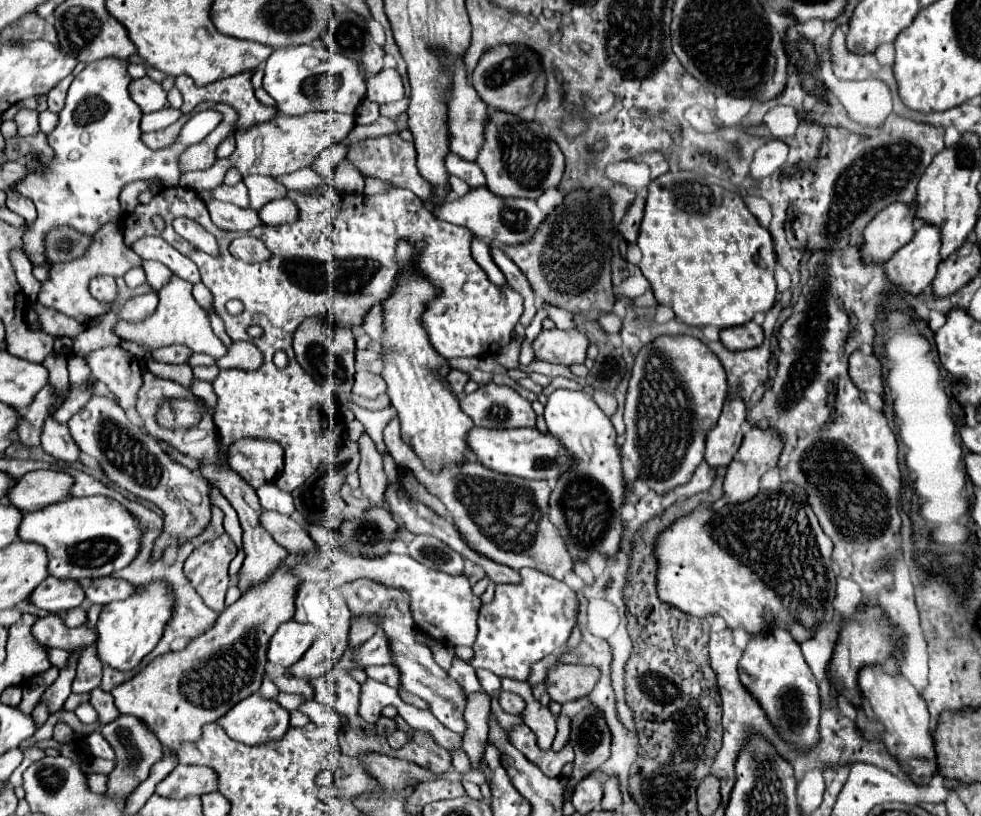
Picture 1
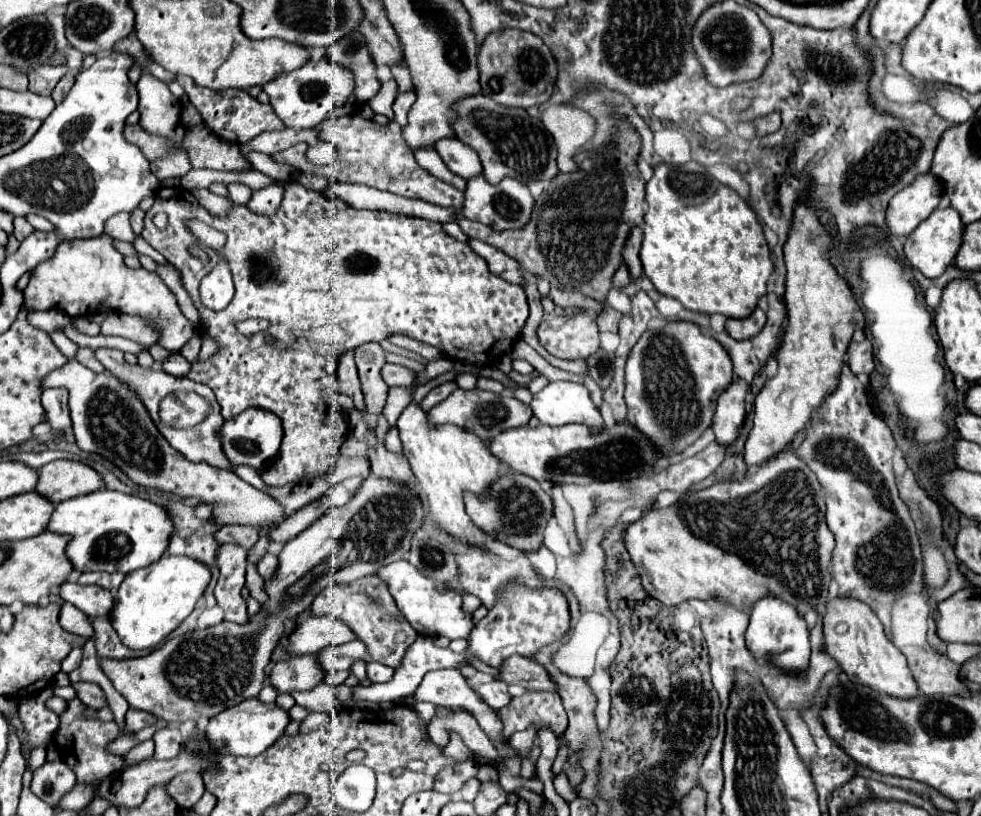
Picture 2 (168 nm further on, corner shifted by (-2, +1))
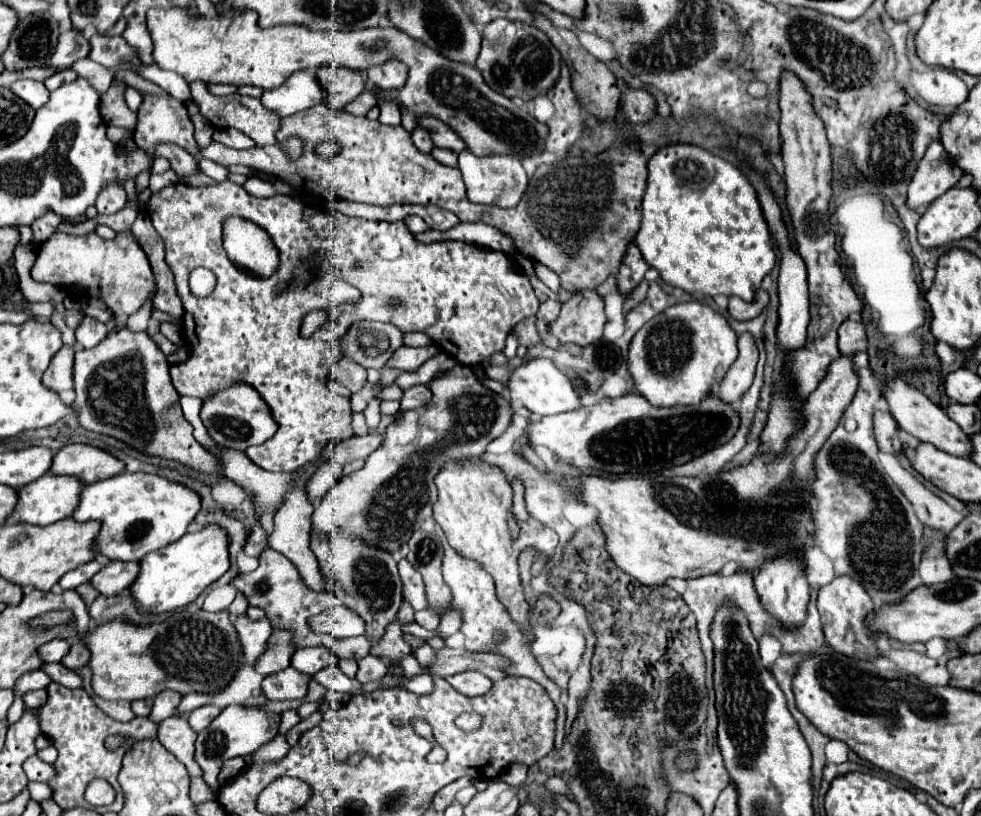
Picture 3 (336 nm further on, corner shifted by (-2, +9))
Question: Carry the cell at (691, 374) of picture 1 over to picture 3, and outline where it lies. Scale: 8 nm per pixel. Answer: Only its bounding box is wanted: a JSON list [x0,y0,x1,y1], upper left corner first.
[629,302,737,406]

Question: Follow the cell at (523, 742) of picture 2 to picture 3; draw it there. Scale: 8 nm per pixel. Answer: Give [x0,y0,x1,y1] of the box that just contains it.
[499,764,527,788]

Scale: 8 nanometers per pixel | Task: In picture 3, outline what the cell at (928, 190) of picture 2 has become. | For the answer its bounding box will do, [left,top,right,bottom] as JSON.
[907,140,963,210]

